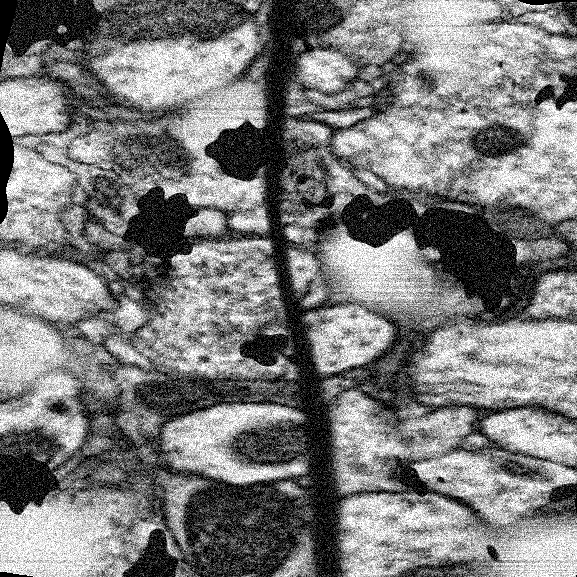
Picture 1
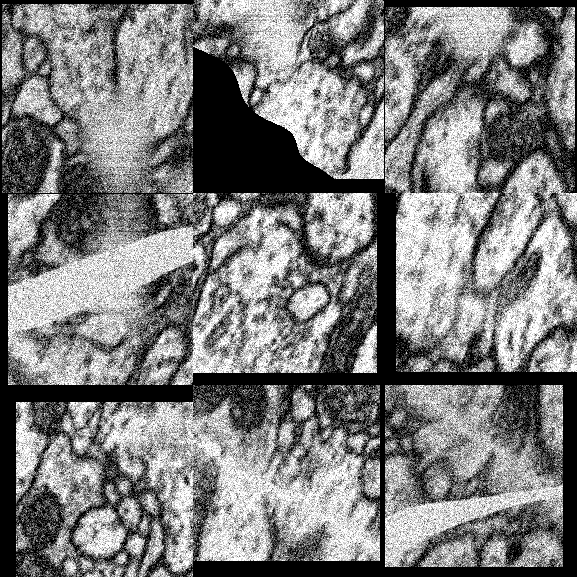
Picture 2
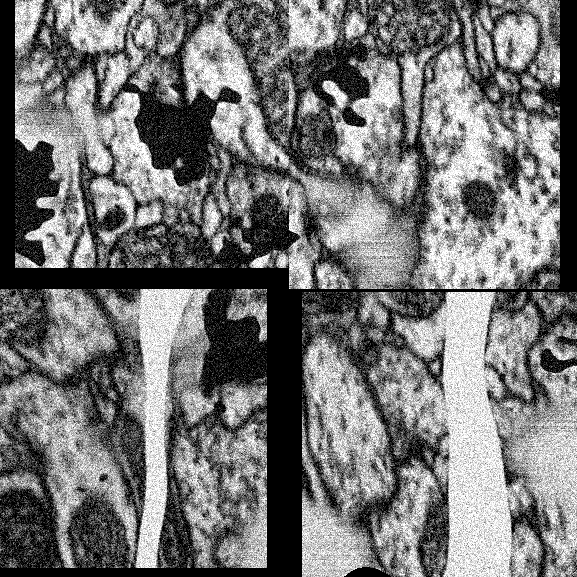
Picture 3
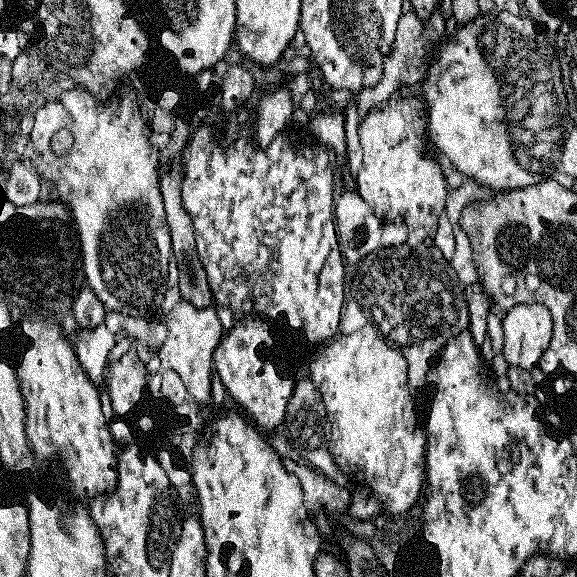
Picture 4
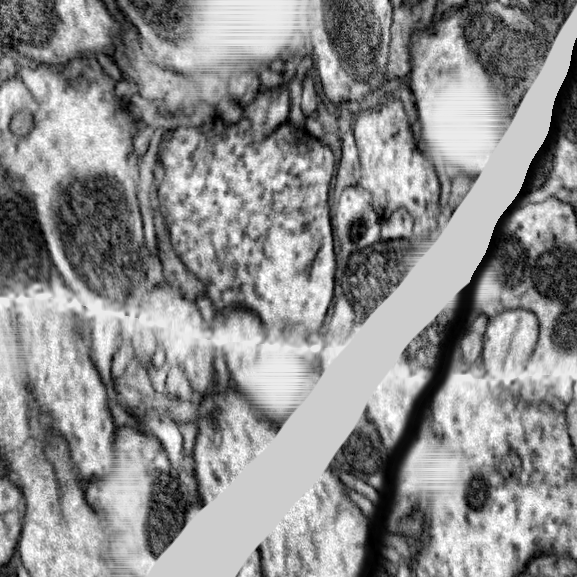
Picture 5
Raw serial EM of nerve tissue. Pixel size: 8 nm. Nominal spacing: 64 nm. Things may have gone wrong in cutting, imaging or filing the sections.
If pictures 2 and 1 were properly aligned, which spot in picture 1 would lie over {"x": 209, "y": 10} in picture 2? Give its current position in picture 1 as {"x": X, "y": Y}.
{"x": 108, "y": 65}

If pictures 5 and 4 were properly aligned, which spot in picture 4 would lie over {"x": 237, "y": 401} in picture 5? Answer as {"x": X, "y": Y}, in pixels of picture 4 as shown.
{"x": 232, "y": 411}

